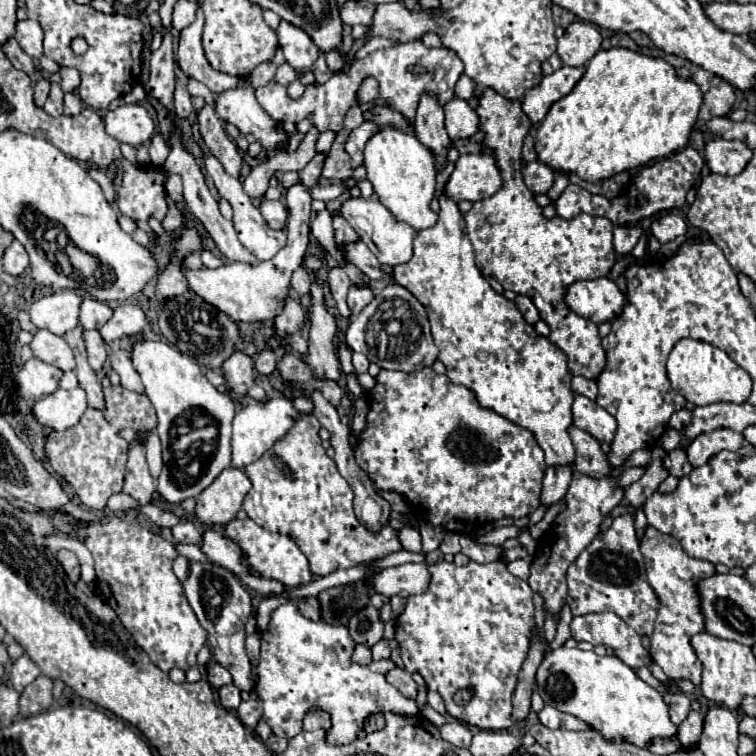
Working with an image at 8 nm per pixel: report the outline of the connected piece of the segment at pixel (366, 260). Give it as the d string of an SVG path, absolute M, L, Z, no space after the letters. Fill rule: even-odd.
M349 244L345 248L345 258L347 262L355 264L363 274L367 274L371 280L381 280L383 272L381 272L381 262L377 260L377 256L373 256L373 252L363 244Z

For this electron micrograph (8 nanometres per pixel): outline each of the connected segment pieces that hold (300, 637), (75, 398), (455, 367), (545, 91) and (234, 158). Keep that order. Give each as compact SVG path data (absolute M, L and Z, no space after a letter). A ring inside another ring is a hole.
M285 602L277 606L271 614L271 622L267 630L261 634L261 660L257 666L257 684L255 692L259 696L259 702L263 704L263 720L271 726L275 736L281 738L293 738L303 728L303 718L307 712L323 710L331 714L331 744L349 744L355 740L357 732L363 728L365 720L371 714L381 712L395 712L401 716L415 716L419 714L415 700L409 700L393 688L383 674L375 674L369 670L369 666L361 666L351 662L351 654L355 650L355 642L349 636L345 626L335 626L327 622L313 622L297 610L293 602Z
M81 386L73 390L55 390L33 406L35 418L53 430L67 430L75 426L87 410L87 394Z
M445 192L439 194L439 220L433 228L421 230L413 240L413 258L397 268L393 268L395 282L407 288L427 310L431 322L431 334L435 346L439 348L439 360L447 368L447 376L453 384L469 388L481 408L491 408L507 420L531 430L545 452L547 466L571 466L575 462L575 448L569 442L567 428L571 426L571 372L567 368L565 354L559 348L535 332L517 310L515 302L493 292L489 282L481 276L475 266L475 252L465 232L463 214L457 202Z
M563 66L561 70L543 76L541 84L537 88L531 88L529 92L525 92L523 100L521 100L521 108L527 114L529 122L533 126L537 126L549 112L551 104L563 96L567 96L575 82L583 76L583 68L571 68L571 66Z
M205 106L203 110L197 112L197 122L199 122L199 130L201 136L207 144L207 148L211 150L211 154L223 164L225 172L233 178L239 178L241 166L243 166L243 158L237 152L235 142L227 136L223 122L217 118L217 114L213 112L213 106Z

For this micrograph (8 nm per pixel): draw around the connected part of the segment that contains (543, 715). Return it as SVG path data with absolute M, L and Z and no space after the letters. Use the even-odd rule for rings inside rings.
M543 706L543 710L539 712L539 722L547 728L567 728L567 730L587 730L589 726L581 720L577 720L571 714L559 712L553 706Z

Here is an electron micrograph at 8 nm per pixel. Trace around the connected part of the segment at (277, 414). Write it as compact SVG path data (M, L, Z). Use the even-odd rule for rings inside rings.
M277 396L265 402L249 402L243 406L235 418L233 418L233 436L231 436L231 448L233 448L233 466L245 468L253 460L261 458L269 448L273 448L275 442L285 438L285 434L297 424L299 412L293 406L293 402L285 396Z

